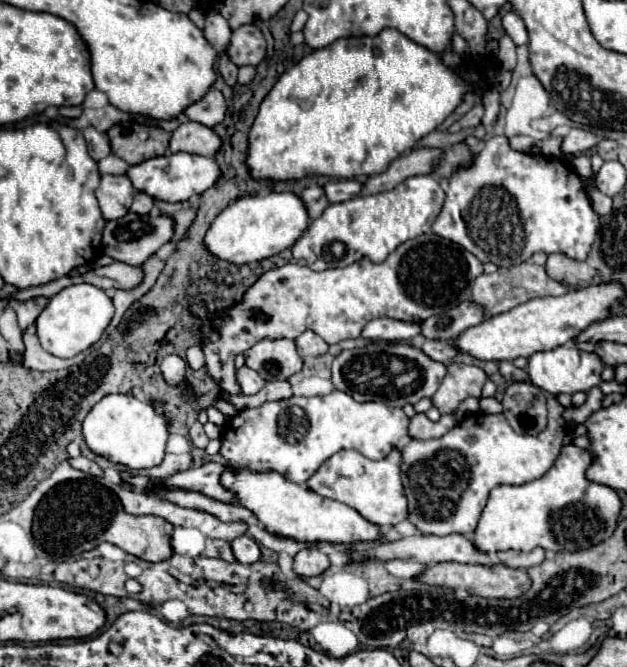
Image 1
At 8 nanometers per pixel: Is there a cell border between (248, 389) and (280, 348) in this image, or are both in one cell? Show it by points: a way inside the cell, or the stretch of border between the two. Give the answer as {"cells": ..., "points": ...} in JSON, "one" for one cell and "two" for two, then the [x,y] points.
{"cells":"two","points":[[245,365],[247,365],[247,367],[250,367],[253,371],[256,371],[266,382]]}

